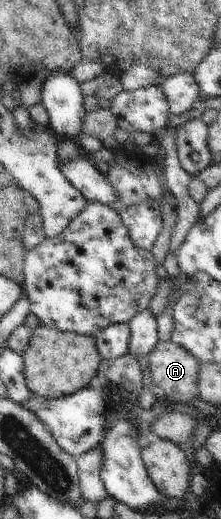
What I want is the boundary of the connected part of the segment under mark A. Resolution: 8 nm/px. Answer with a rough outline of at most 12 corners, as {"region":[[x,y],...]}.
{"region":[[172,339],[148,358],[151,381],[175,403],[198,397],[200,361]]}

